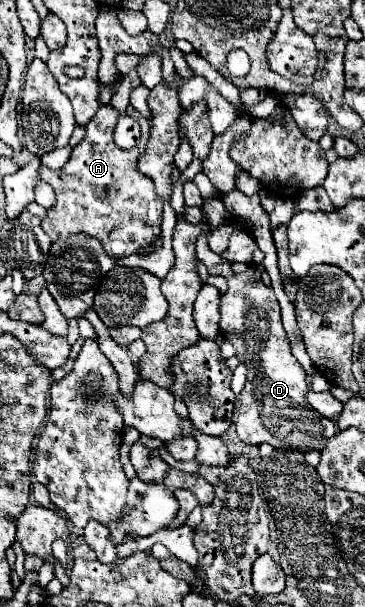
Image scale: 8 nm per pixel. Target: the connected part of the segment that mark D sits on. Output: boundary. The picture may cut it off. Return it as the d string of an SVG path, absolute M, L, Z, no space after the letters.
M207 224L207 230L198 238L197 260L206 265L210 276L223 275L227 279L227 291L221 293L221 335L237 349L237 359L251 369L251 379L247 379L239 395L239 439L247 445L269 443L277 449L297 449L301 453L323 451L327 441L335 437L337 425L321 413L315 413L307 403L307 373L291 353L273 287L261 283L263 264L253 264L245 273L233 273L231 263L210 250L208 237L212 231L213 227Z

